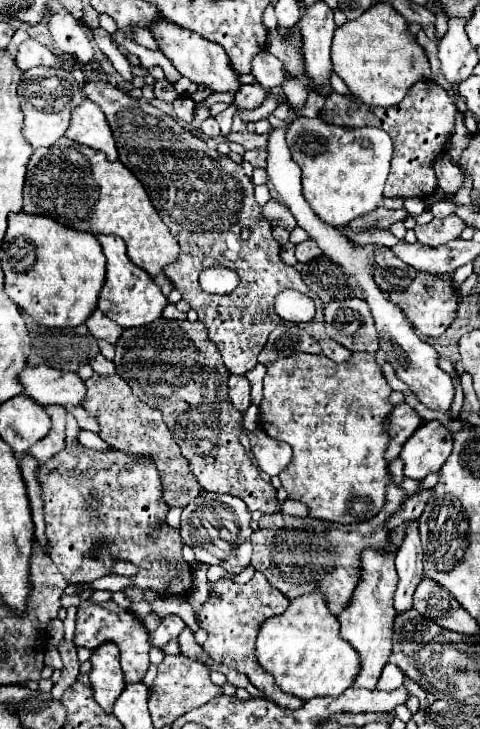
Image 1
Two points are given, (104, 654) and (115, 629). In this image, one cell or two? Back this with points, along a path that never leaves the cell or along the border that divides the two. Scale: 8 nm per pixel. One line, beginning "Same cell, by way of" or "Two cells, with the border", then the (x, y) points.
Two cells, with the border (92, 650), (102, 645), (105, 641), (114, 641), (120, 649), (120, 664), (122, 665), (126, 684)

